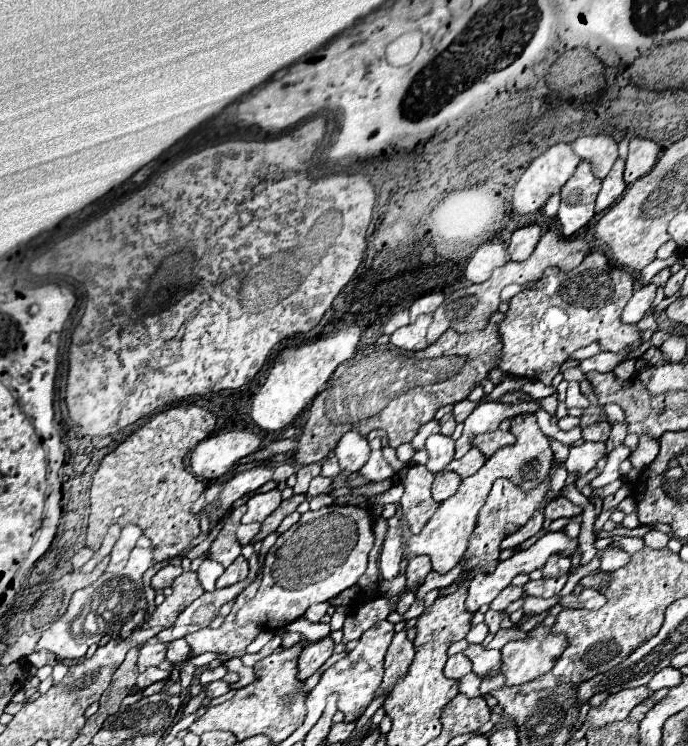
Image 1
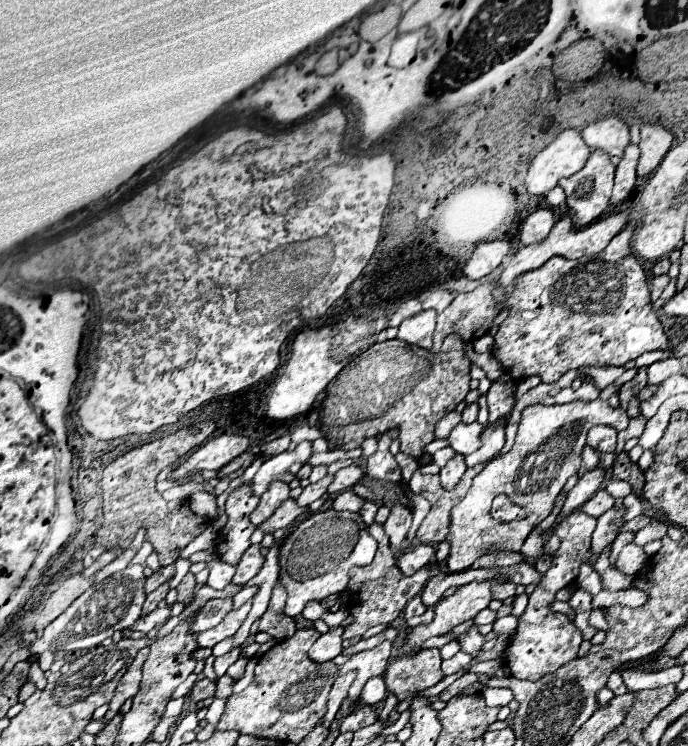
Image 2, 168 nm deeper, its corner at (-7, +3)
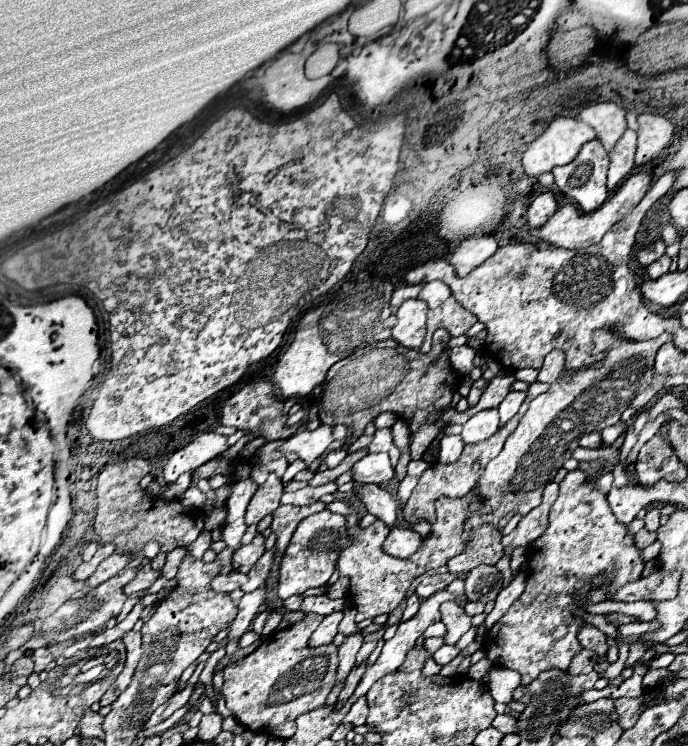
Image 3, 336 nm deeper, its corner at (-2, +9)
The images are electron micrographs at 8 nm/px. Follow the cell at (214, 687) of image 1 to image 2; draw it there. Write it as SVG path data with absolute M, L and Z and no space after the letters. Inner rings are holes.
M202 678L202 680L196 682L196 686L192 688L190 700L192 700L192 702L200 702L200 700L206 700L206 698L214 696L214 692L216 692L216 684L214 684L212 680L208 680L208 678Z

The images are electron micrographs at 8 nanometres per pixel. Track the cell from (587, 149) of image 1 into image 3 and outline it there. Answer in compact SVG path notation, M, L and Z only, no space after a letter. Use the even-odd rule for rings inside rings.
M613 102L593 104L585 108L579 114L579 120L589 124L597 132L597 140L601 140L605 150L611 150L627 130L625 110Z

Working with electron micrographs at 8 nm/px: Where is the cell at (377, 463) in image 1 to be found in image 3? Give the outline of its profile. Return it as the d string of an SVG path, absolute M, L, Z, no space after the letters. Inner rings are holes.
M383 428L383 430L377 430L375 436L373 436L373 442L369 444L369 452L371 454L377 454L377 452L387 452L391 456L391 464L395 466L397 460L399 460L399 450L395 448L393 444L393 436L391 436L391 428Z

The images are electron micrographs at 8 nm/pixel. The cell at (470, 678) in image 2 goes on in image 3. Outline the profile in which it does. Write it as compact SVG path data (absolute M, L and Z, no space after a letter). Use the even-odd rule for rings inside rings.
M363 696L357 702L353 702L353 706L347 712L347 716L343 718L343 722L353 724L353 726L359 726L359 724L365 724L365 718L367 718L367 700Z

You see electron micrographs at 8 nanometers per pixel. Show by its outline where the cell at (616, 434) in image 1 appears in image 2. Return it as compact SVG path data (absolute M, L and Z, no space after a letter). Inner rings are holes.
M606 400L592 402L570 402L560 406L528 406L522 412L518 426L518 436L512 450L496 460L492 460L476 478L468 494L452 510L450 532L446 542L450 544L448 570L462 572L470 568L476 558L492 550L518 552L526 536L552 512L554 500L564 488L566 480L580 470L582 450L586 446L586 434L592 426L604 424L618 432L628 426L630 418L622 406L612 408ZM524 476L524 482L522 482ZM498 494L506 494L512 502L524 506L528 516L512 522L496 522L490 516L490 504Z

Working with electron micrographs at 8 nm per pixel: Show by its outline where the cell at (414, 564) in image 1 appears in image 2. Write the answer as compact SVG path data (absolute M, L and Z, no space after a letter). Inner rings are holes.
M414 544L412 548L400 552L400 556L398 556L398 568L406 576L410 576L416 570L420 570L422 566L426 566L432 560L434 554L436 554L436 550L432 546L428 546L428 544Z

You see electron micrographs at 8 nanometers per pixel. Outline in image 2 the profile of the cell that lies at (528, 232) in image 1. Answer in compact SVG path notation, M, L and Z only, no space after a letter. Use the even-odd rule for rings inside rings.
M540 208L536 212L532 212L522 226L522 234L520 234L520 242L524 246L534 244L534 242L542 242L550 230L554 226L554 214L550 208Z

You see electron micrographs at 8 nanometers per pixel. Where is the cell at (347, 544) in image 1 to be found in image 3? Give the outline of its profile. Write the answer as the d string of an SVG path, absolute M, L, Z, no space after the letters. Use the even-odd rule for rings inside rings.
M323 510L319 514L311 514L293 532L293 538L283 554L281 568L279 568L279 584L277 584L277 594L281 600L301 594L309 588L315 586L325 586L331 574L335 572L337 558L353 542L353 538L347 532L347 520L341 514L335 514L331 510Z

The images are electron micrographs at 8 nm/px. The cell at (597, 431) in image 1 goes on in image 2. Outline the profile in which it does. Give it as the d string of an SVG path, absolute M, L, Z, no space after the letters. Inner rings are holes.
M594 426L588 432L588 442L590 448L594 448L600 454L614 452L616 448L616 430L610 426Z

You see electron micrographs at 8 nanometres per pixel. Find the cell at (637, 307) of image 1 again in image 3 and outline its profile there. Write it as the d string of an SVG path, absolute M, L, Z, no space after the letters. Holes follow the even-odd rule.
M665 254L665 256L661 256L659 260L655 260L655 262L647 268L649 278L651 278L651 280L657 280L657 278L665 276L665 274L669 272L669 264L671 264L671 258L669 258L667 254Z

